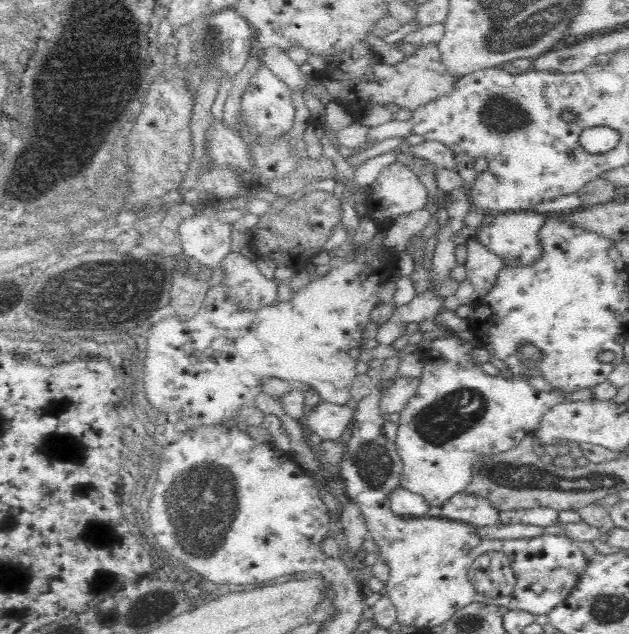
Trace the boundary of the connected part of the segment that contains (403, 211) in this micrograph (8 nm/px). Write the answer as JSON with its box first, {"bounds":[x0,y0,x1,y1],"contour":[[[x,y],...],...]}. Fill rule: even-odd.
{"bounds":[366,162,429,234],"contour":[[[393,162],[385,167],[379,177],[369,186],[371,186],[371,195],[369,199],[366,199],[367,207],[369,207],[367,216],[373,220],[381,234],[386,234],[399,215],[408,215],[414,211],[423,210],[428,202],[429,193],[425,185],[409,166],[401,162]],[[375,201],[377,201],[377,207],[375,207]]]}

